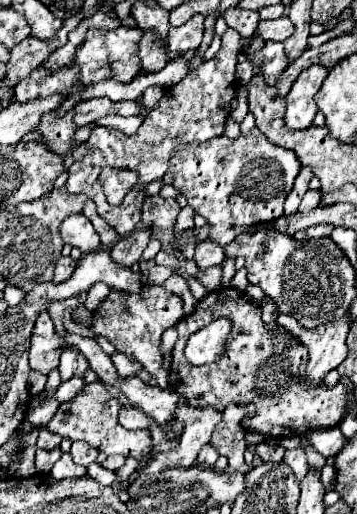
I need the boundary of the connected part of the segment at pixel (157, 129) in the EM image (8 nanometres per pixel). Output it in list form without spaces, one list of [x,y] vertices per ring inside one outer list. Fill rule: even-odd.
[[[227,29],[221,39],[221,49],[215,59],[201,63],[181,83],[165,89],[165,95],[159,99],[155,109],[147,113],[149,125],[143,123],[133,135],[125,135],[113,127],[95,127],[91,131],[89,141],[85,143],[83,159],[69,167],[69,179],[67,179],[65,189],[69,193],[85,193],[89,199],[93,199],[97,203],[97,213],[111,227],[115,227],[119,235],[131,233],[141,221],[145,185],[151,181],[163,179],[167,165],[169,165],[169,157],[173,149],[179,145],[179,141],[209,141],[213,137],[223,135],[225,121],[231,111],[231,99],[235,97],[235,91],[237,91],[235,65],[237,65],[239,51],[241,51],[241,35],[235,29]],[[103,167],[121,167],[121,169],[133,169],[141,173],[141,181],[125,197],[125,201],[119,207],[111,207],[107,203],[101,183],[97,183]]]

